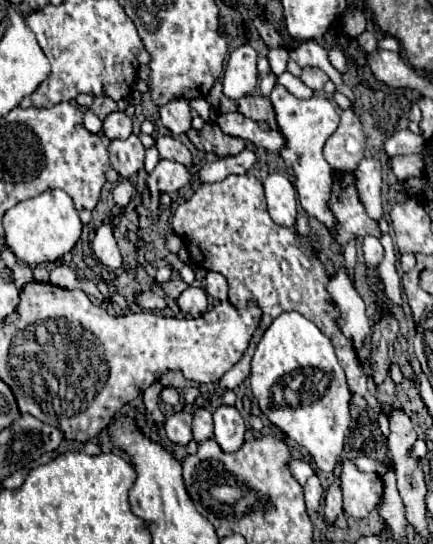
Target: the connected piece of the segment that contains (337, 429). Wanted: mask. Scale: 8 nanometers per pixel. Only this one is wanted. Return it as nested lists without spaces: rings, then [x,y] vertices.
[[[282,313],[256,347],[250,387],[262,413],[302,445],[320,470],[332,473],[350,425],[350,391],[330,339],[304,315]]]

